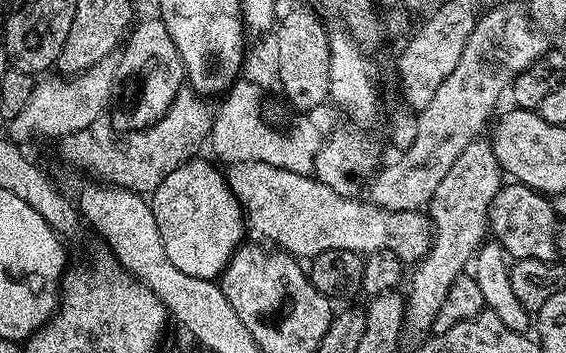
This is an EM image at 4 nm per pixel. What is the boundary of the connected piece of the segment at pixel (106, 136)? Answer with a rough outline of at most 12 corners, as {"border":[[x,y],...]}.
{"border":[[183,87],[147,129],[103,115],[57,142],[95,182],[153,194],[216,113]]}

